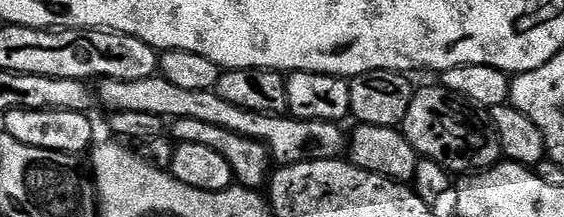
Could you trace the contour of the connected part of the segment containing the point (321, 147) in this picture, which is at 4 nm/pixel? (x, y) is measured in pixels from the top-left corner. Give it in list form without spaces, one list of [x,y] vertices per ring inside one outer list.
[[[159,75],[133,81],[106,77],[99,85],[99,104],[101,101],[108,111],[147,111],[149,115],[158,115],[172,121],[198,119],[202,123],[214,123],[214,127],[234,131],[234,135],[262,143],[268,148],[269,154],[284,167],[303,161],[334,161],[343,158],[348,147],[348,137],[340,130],[341,126],[337,122],[303,121],[291,115],[246,111],[246,107],[234,107],[234,103],[226,103],[226,99],[222,99],[213,90],[186,91]]]

